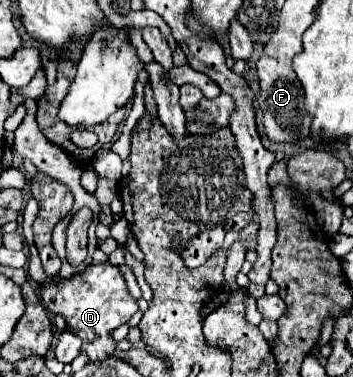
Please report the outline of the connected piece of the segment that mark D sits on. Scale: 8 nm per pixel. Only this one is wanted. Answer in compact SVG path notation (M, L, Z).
M110 263L88 267L76 277L64 279L56 285L42 285L40 299L50 313L62 315L66 319L68 329L82 339L82 351L88 355L90 361L114 353L116 341L110 339L110 331L128 323L128 319L138 311L136 299L128 293L124 275L120 273L118 267Z

